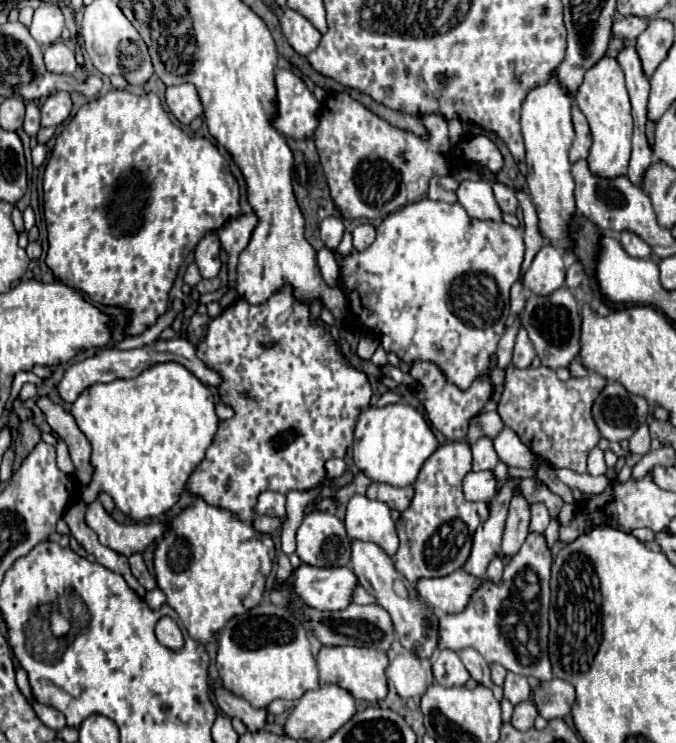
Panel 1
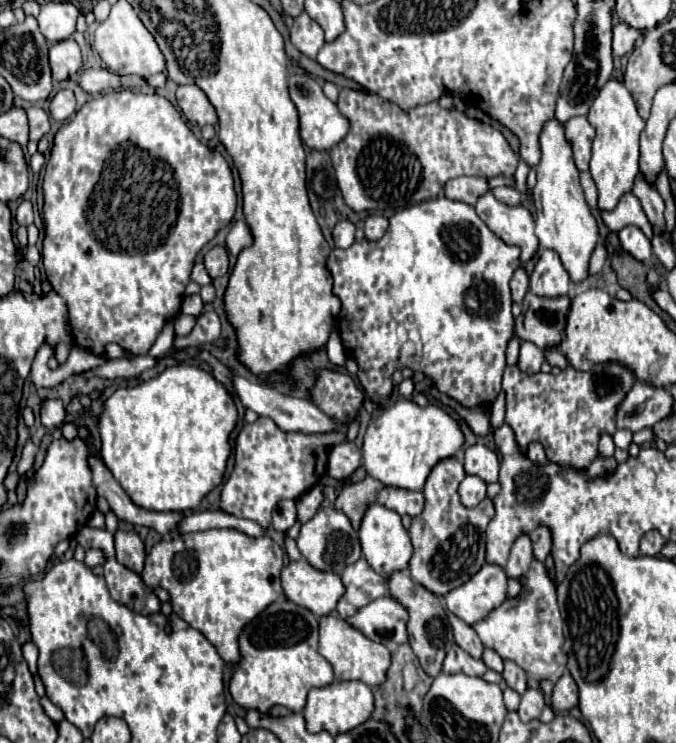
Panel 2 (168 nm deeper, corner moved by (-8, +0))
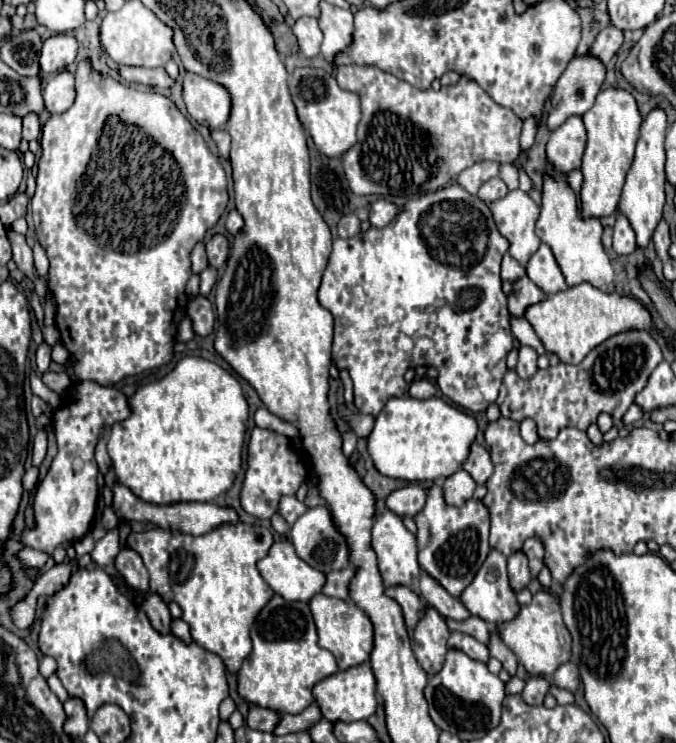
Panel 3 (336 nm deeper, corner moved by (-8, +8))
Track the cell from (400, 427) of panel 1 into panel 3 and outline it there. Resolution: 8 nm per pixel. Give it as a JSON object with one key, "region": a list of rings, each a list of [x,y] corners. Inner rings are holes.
{"region":[[[408,395],[392,397],[376,417],[374,429],[368,437],[368,453],[376,469],[386,477],[410,483],[438,481],[454,475],[462,467],[462,463],[468,459],[476,433],[476,419],[448,405],[440,397],[422,401]]]}

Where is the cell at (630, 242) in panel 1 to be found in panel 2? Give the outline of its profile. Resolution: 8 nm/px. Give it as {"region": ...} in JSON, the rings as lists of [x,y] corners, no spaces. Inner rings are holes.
{"region":[[[624,227],[618,235],[622,247],[638,261],[648,261],[652,257],[652,243],[638,227]]]}

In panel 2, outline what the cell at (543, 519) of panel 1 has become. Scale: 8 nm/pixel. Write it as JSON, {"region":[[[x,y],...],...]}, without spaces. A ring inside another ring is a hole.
{"region":[[[546,525],[536,527],[534,531],[530,531],[530,539],[532,539],[532,545],[534,545],[534,557],[544,561],[546,555],[550,553],[550,549],[552,549],[552,531],[550,531],[550,527],[546,527]]]}

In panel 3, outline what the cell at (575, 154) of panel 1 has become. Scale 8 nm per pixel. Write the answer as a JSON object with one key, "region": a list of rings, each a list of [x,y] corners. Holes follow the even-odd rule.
{"region":[[[570,117],[560,129],[550,133],[546,143],[546,163],[556,173],[570,173],[572,169],[580,167],[582,153],[584,153],[586,129],[582,117]]]}

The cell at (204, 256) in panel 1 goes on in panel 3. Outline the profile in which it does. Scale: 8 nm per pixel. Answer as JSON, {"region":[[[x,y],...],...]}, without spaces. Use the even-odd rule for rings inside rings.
{"region":[[[214,235],[208,243],[206,243],[206,251],[208,251],[208,261],[212,267],[222,267],[228,259],[230,253],[230,243],[224,235]]]}

